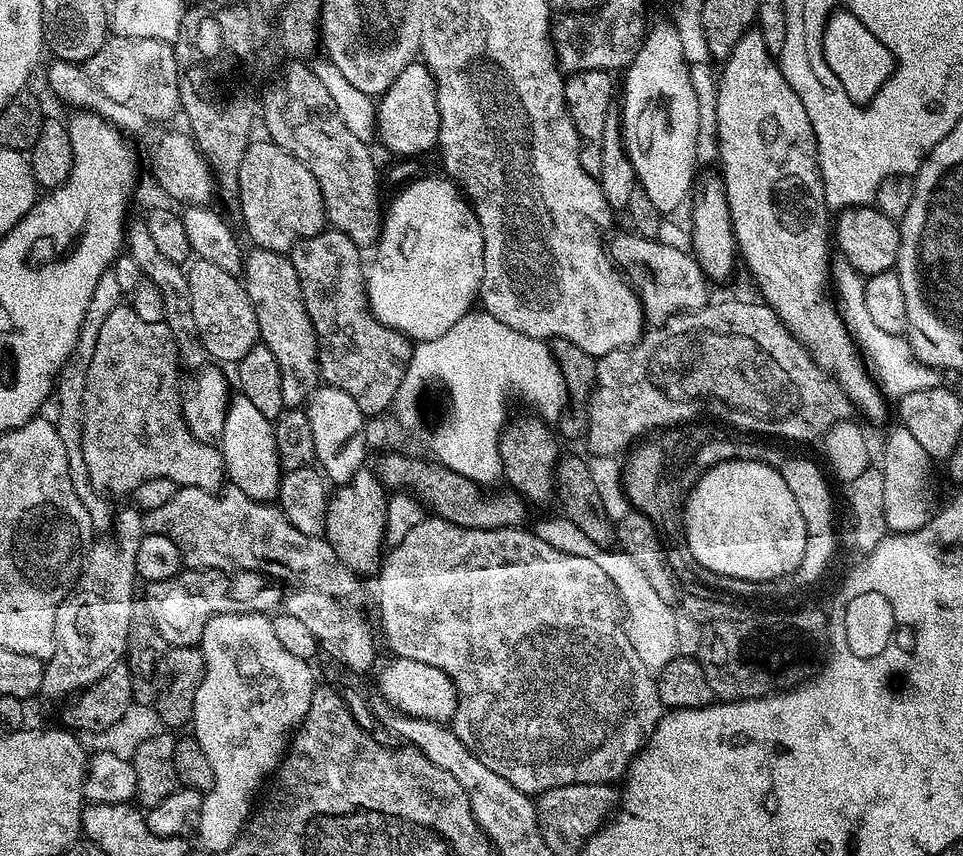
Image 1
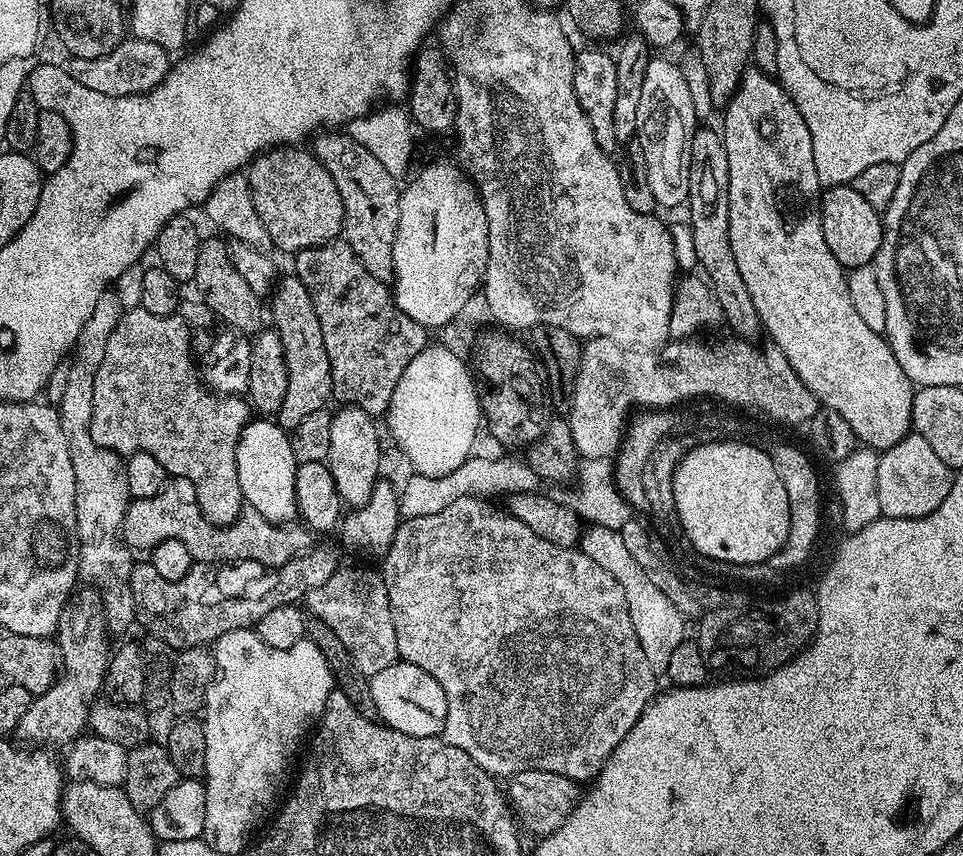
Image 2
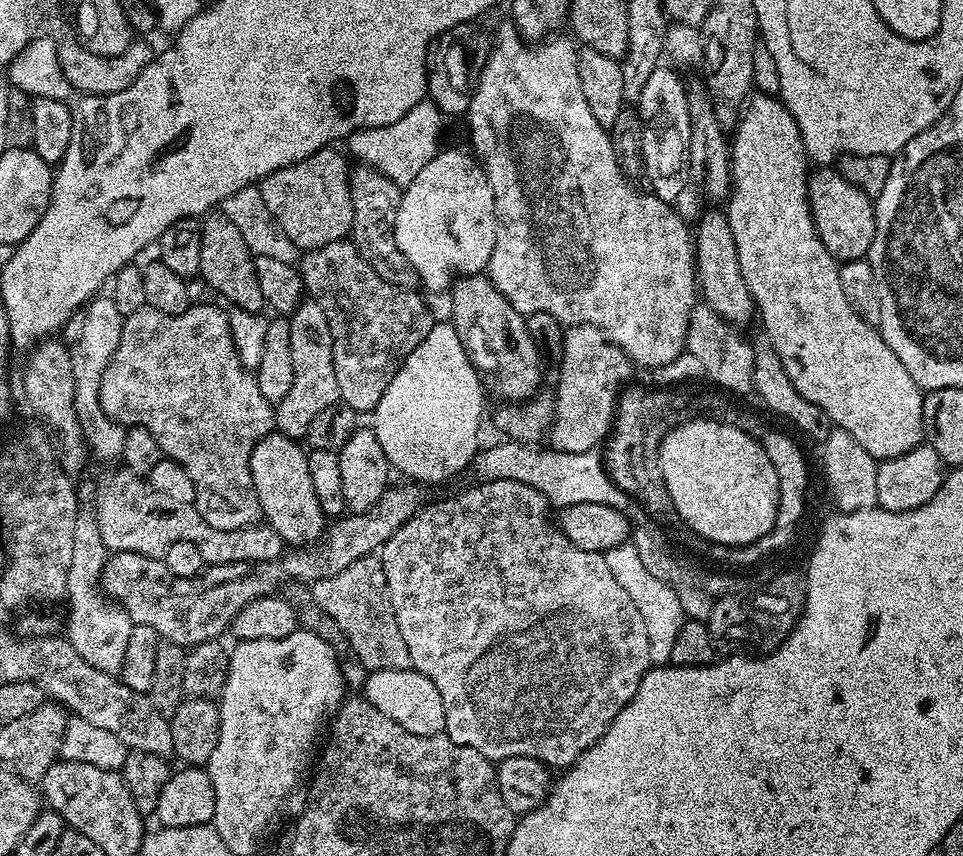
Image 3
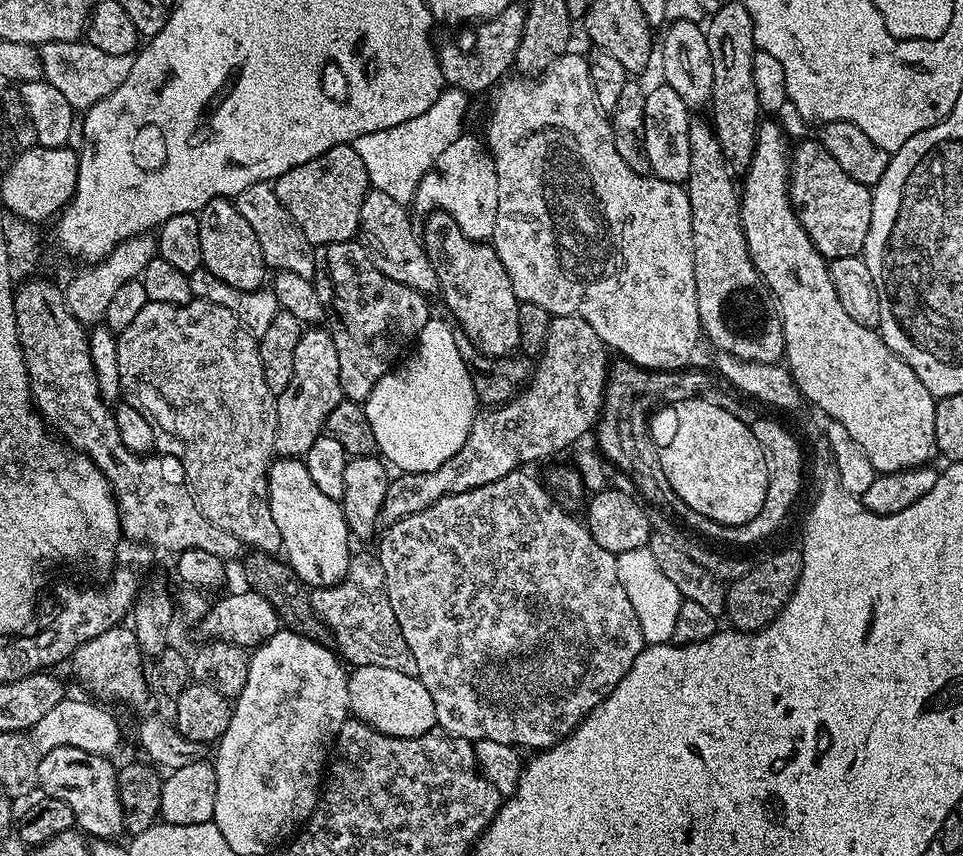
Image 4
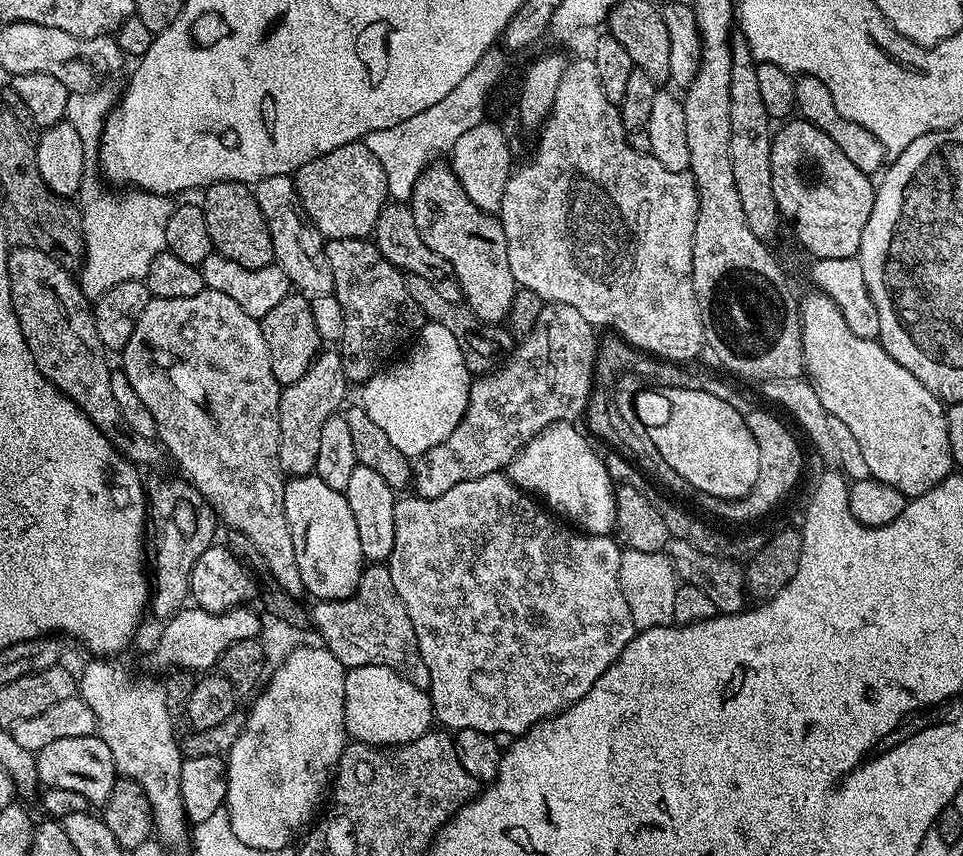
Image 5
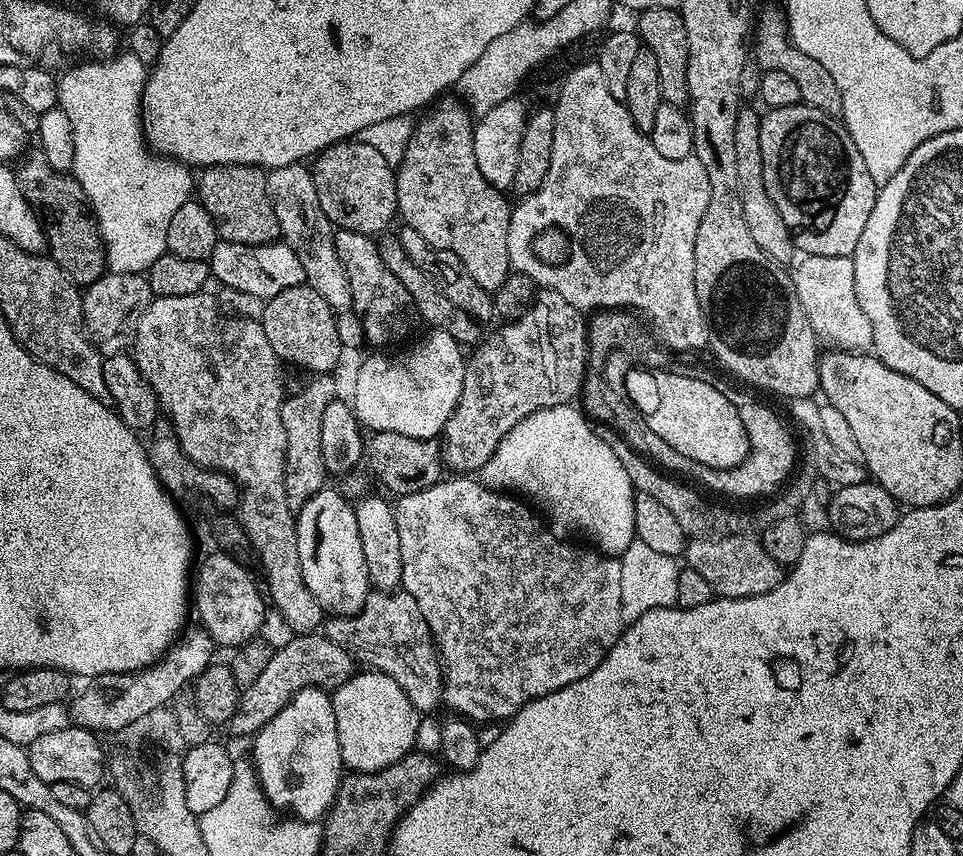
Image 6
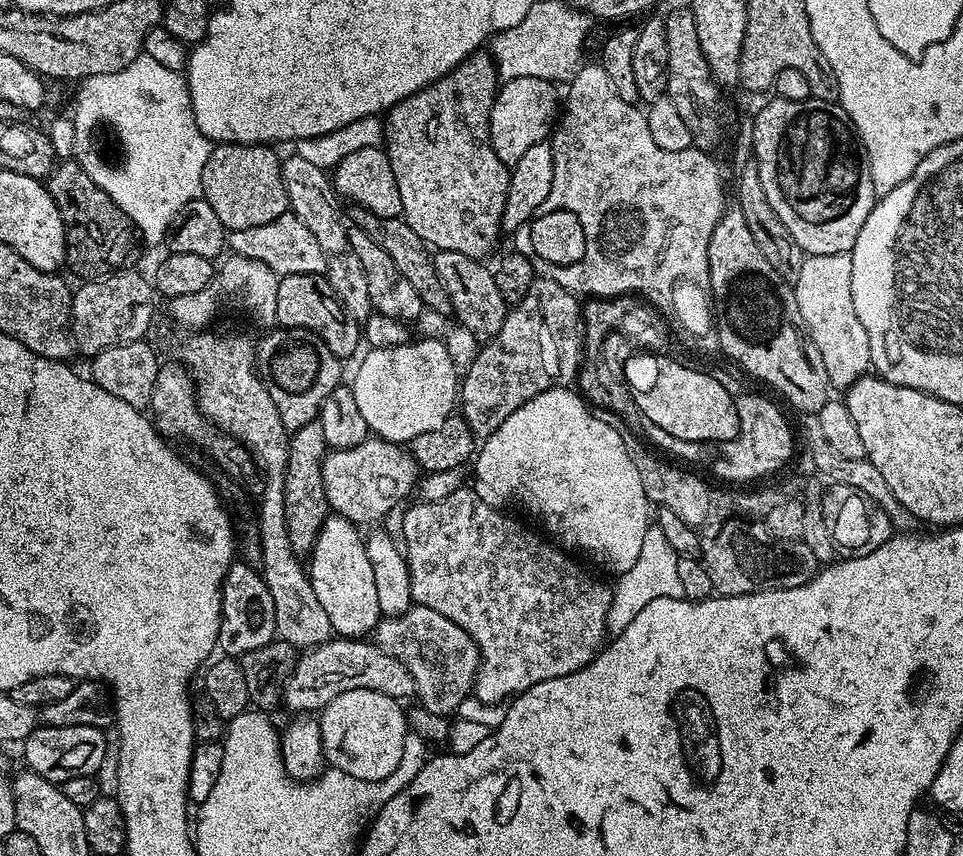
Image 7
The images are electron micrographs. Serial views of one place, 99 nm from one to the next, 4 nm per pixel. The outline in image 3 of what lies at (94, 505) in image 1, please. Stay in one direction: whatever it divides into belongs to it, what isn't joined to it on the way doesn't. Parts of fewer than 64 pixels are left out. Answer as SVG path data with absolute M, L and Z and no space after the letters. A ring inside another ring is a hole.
M98 294L88 301L83 309L82 330L78 340L71 344L72 369L74 370L74 410L84 431L88 451L100 460L120 460L125 429L115 420L108 419L100 408L100 387L102 374L106 366L110 366L110 358L114 358L114 350L118 350L118 338L122 338L124 316L114 306L111 295ZM81 511L74 522L74 558L70 558L70 574L68 575L68 632L66 639L72 643L74 650L94 670L102 670L113 674L119 673L122 658L126 658L126 646L130 642L132 620L126 610L114 600L109 600L100 587L100 575L104 563L109 558L108 547L102 542L102 534L98 534L98 522L91 511Z

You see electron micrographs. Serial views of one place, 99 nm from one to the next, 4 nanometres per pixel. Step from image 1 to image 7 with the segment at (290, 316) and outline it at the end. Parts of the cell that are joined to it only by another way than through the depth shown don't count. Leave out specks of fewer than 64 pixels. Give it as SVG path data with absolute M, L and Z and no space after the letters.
M319 419L306 422L306 426L291 433L288 442L288 465L284 471L284 505L286 506L286 530L290 534L290 546L298 554L311 553L324 525L324 519L330 515L320 469L325 455L326 434L322 434Z

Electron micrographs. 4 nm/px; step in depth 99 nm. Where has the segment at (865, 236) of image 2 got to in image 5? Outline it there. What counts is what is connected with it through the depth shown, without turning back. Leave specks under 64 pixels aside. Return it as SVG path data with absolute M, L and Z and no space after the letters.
M792 118L781 123L775 129L770 150L770 170L774 178L774 198L780 208L781 217L792 223L792 232L796 240L809 252L809 257L822 258L850 258L860 251L862 230L870 218L870 210L874 210L876 188L870 181L869 173L858 170L842 150L838 150L838 142L830 138L818 126L809 120Z

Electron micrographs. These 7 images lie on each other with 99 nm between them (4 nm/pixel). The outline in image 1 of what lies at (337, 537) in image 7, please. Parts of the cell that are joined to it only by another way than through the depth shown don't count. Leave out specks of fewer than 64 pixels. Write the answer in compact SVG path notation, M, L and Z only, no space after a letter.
M239 394L231 397L218 447L231 487L242 490L242 494L250 494L255 500L272 502L279 497L282 469L274 442L274 424L250 403L250 398Z

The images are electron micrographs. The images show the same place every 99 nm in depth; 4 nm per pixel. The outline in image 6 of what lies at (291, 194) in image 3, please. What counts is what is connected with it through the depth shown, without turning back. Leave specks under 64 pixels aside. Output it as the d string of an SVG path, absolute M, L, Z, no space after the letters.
M359 138L340 140L334 146L319 152L311 161L310 167L314 178L314 190L318 190L318 202L326 214L326 218L337 229L345 228L361 232L363 236L375 237L376 232L383 233L385 231L383 228L392 219L394 221L397 219L396 174L393 165L388 164L386 158L382 158L382 154L378 154L378 150L374 150L374 146L366 146L366 142L362 142Z

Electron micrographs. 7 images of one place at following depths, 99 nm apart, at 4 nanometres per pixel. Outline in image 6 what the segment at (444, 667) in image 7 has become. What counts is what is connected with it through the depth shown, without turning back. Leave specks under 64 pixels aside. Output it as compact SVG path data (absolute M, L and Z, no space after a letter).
M372 590L369 591L366 602L362 606L362 610L358 610L352 616L332 616L325 619L322 625L323 635L328 637L330 642L334 642L338 646L342 646L348 653L351 654L357 661L360 660L361 665L367 666L369 669L384 672L390 678L394 678L394 682L398 682L398 686L402 686L402 690L406 690L406 696L410 698L410 702L416 708L417 712L421 714L432 714L437 710L436 707L441 707L444 699L444 677L442 675L442 665L438 659L436 645L432 639L432 632L426 626L426 618L422 618L422 610L418 610L418 602L414 602L414 598L410 598L410 594L403 590Z

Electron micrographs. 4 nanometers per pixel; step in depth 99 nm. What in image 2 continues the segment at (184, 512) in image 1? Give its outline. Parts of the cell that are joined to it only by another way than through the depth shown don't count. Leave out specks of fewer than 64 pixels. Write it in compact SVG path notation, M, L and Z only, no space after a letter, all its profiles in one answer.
M161 490L154 498L132 500L124 515L122 539L129 549L151 550L158 542L178 538L186 550L190 550L193 561L201 564L221 565L225 562L251 562L256 566L277 568L290 562L310 547L310 532L307 527L292 522L287 526L272 524L262 514L245 510L233 524L212 524L201 513L191 499L183 500L169 490Z

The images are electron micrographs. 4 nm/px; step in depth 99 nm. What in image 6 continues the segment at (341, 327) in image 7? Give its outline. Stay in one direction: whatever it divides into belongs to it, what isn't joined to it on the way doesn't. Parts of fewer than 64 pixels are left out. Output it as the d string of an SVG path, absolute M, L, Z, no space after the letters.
M307 283L290 286L282 294L274 294L263 305L264 313L258 316L270 346L274 346L276 359L281 362L293 360L300 368L309 368L312 374L328 374L340 360L342 349L334 323L334 309Z

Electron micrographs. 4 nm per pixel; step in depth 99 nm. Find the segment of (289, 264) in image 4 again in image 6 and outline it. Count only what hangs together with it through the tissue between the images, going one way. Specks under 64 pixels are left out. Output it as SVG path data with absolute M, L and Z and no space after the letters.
M307 163L278 166L267 173L268 197L278 218L280 236L289 244L302 262L302 270L308 287L314 289L334 310L348 310L352 307L352 291L346 270L338 258L334 246L334 226L326 218L318 202L318 190L314 190L314 178Z

